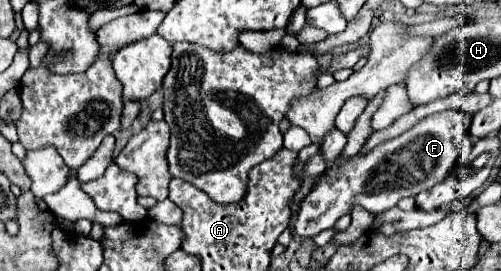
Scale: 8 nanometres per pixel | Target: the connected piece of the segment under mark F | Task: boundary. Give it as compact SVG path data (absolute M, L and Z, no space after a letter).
M459 110L437 112L425 116L411 130L375 146L367 154L355 154L349 158L339 156L301 200L293 232L301 238L313 238L321 230L333 228L335 222L341 216L351 214L355 206L361 206L371 214L381 214L395 208L401 198L417 196L421 190L429 190L433 184L443 182L459 160L457 136L467 136L467 142L471 142L467 122L469 116Z

